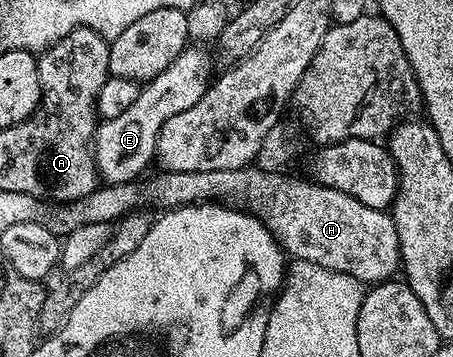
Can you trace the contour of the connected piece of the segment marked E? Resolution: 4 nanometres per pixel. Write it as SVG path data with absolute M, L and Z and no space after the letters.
M189 46L182 54L178 54L178 58L174 58L174 62L166 66L166 70L162 70L162 74L158 74L141 87L137 100L119 118L110 118L97 123L92 155L96 157L96 170L104 184L125 184L131 180L141 179L149 171L148 163L156 160L158 134L162 126L166 126L166 118L174 118L174 114L182 114L182 110L190 110L190 106L194 106L194 102L198 102L198 98L204 96L204 91L208 89L210 83L210 75L208 76L210 56L200 48L203 47Z

